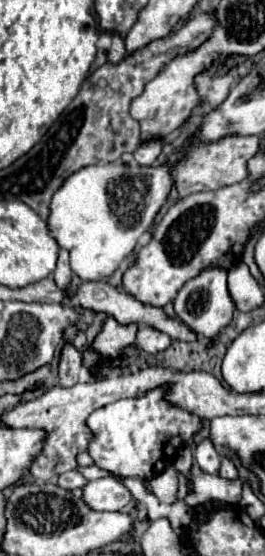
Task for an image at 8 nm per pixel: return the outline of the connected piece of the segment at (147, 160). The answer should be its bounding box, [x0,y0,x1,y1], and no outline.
[134,139,162,167]

